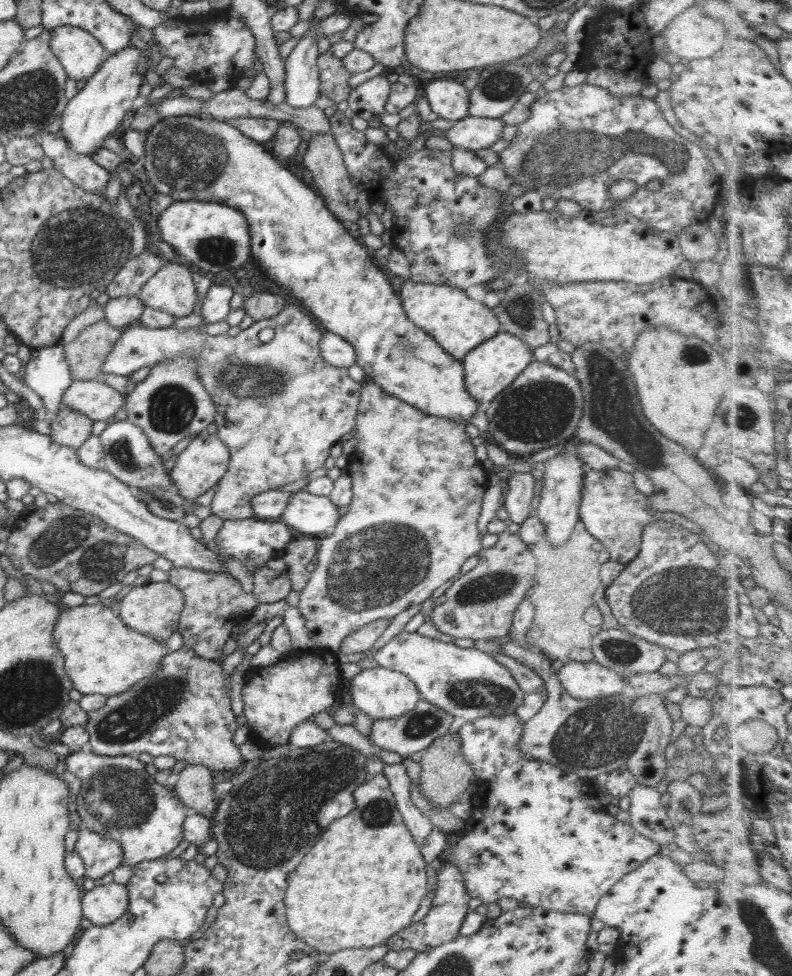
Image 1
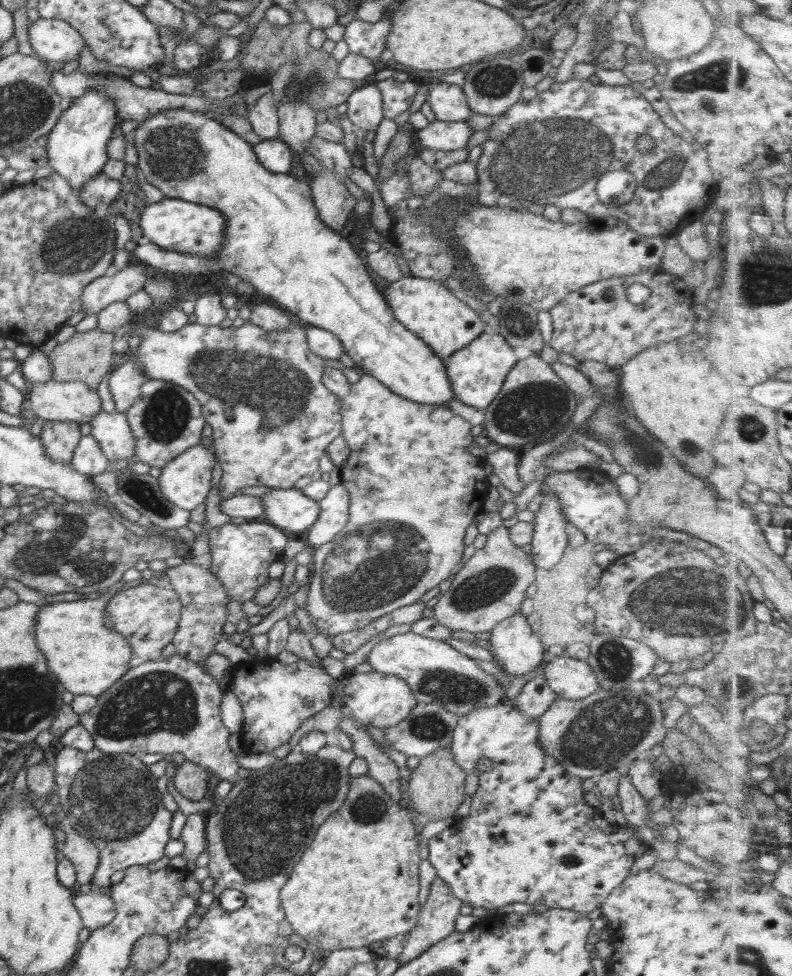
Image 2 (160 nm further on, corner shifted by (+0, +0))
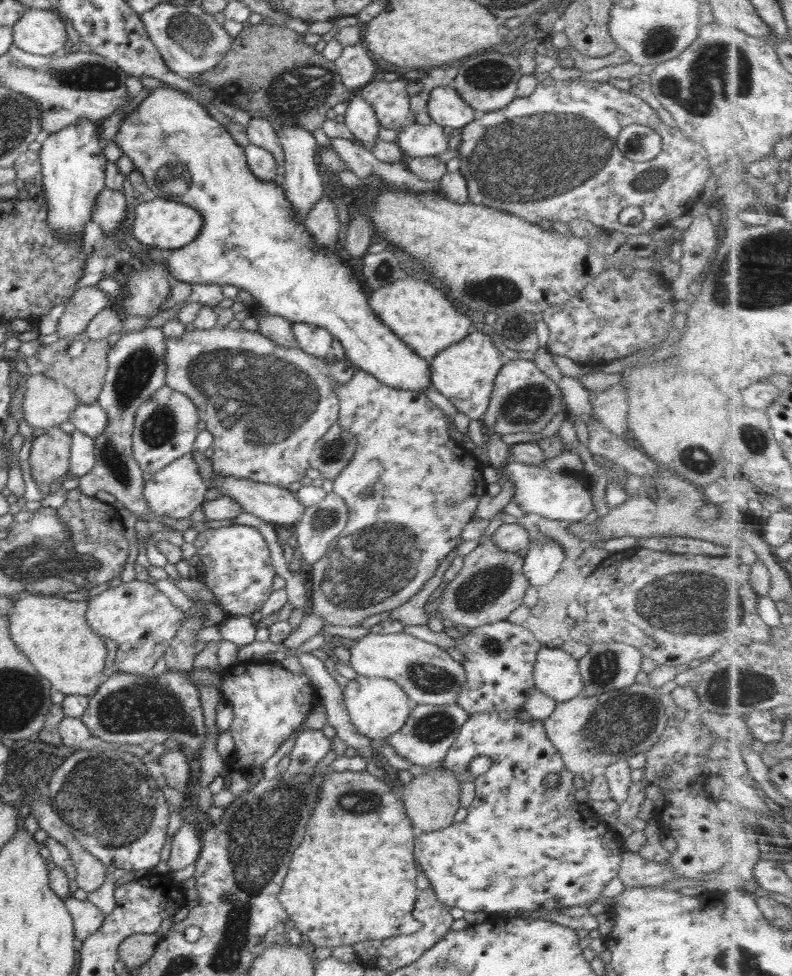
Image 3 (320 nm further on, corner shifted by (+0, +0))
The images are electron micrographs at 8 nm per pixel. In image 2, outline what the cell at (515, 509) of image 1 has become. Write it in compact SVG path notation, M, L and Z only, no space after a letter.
M501 447L495 452L487 454L486 462L492 465L493 474L500 478L503 484L514 498L519 496L526 487L521 481L517 468L519 467L519 457L512 451L512 448Z

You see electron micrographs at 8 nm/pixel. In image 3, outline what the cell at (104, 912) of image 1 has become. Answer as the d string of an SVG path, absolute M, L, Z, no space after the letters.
M68 896L64 901L73 920L75 938L84 940L102 926L104 914L88 899L79 900Z

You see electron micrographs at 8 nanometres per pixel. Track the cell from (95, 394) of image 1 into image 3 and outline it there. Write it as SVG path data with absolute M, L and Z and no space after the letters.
M42 373L29 374L23 400L23 419L37 433L69 420L78 405L73 390Z

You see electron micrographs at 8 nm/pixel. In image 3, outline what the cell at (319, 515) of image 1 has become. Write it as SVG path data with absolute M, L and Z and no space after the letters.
M214 473L213 488L220 490L221 495L234 499L236 503L240 504L243 512L253 514L268 523L275 524L275 526L284 525L286 527L294 526L295 522L304 514L306 507L296 499L295 492L271 484L254 482L250 479L223 477Z

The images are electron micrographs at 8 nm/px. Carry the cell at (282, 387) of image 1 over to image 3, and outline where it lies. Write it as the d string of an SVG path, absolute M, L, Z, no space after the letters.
M217 326L210 330L185 331L180 338L166 338L166 386L185 394L194 403L200 420L206 423L206 430L213 436L213 452L211 457L211 465L214 472L223 477L236 477L250 479L254 482L271 484L287 489L292 482L305 481L306 470L310 468L309 458L313 452L313 446L316 445L318 439L329 431L330 426L337 422L339 417L339 398L335 393L333 382L346 384L356 372L356 368L349 361L338 361L332 365L328 365L326 360L307 354L300 348L290 348L286 346L278 346L258 331L250 331L244 328L230 329L230 327Z

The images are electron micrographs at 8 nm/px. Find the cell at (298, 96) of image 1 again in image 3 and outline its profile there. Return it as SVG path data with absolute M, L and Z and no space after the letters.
M299 124L283 126L277 135L285 158L285 177L281 187L285 190L286 198L291 202L300 223L304 223L308 210L310 210L311 206L314 206L315 202L318 202L318 199L323 197L324 192L324 181L320 176L319 165L316 164L316 152L319 145L316 143L312 132L308 132Z

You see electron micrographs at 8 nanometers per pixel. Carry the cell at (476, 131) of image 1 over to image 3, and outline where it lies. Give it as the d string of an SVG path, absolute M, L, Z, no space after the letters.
M434 122L429 125L410 123L398 133L396 144L404 157L439 155L448 148L448 136L444 135L443 128Z

